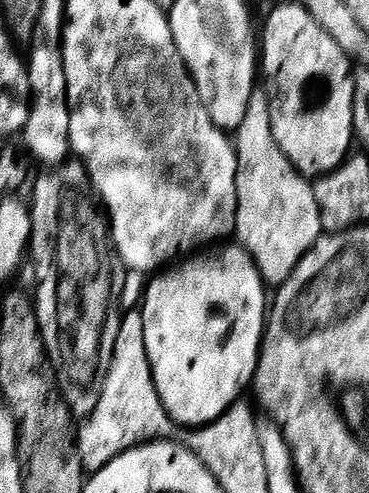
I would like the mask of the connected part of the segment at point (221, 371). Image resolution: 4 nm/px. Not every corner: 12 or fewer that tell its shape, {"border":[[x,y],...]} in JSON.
{"border":[[221,244],[158,273],[139,309],[181,428],[250,389],[267,283]]}

